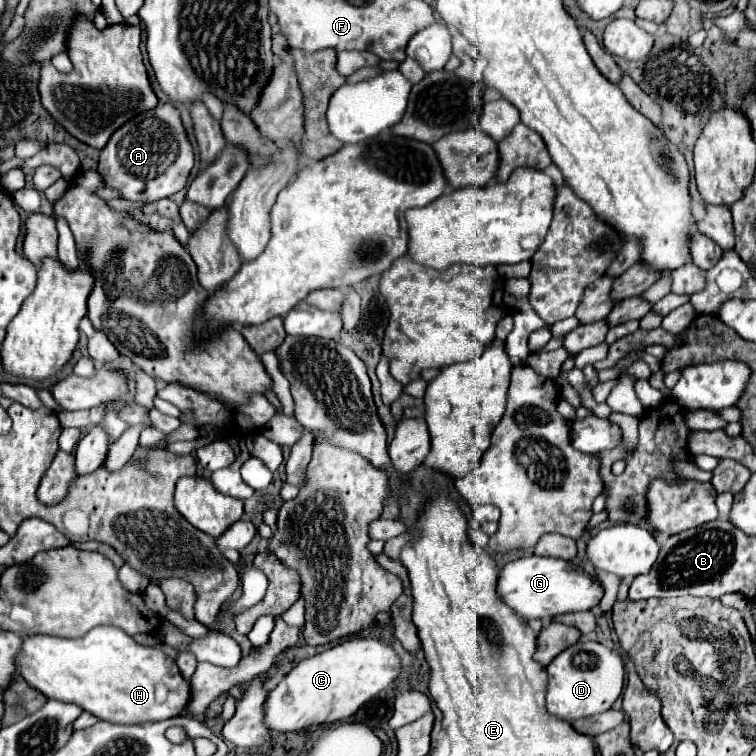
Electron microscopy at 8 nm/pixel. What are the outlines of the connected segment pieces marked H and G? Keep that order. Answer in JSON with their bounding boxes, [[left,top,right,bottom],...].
[[16,626,190,724],[498,556,602,620]]

